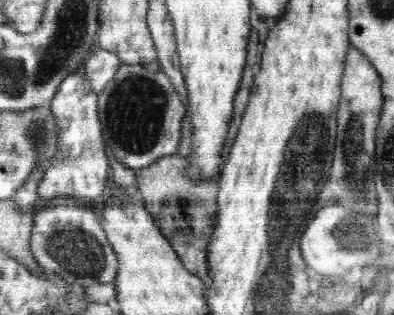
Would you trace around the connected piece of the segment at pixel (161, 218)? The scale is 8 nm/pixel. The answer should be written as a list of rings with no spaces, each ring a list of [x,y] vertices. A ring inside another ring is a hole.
[[[179,154],[162,156],[154,164],[138,169],[136,180],[146,211],[154,218],[162,237],[166,238],[176,251],[184,269],[207,282],[211,278],[207,247],[218,221],[219,181],[194,181],[188,175],[188,166],[188,160]]]

